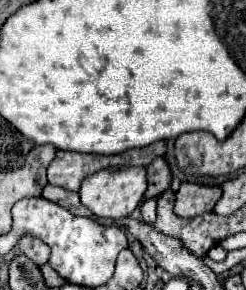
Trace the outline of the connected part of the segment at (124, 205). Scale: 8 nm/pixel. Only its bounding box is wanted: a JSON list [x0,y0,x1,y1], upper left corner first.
[78,167,146,219]

